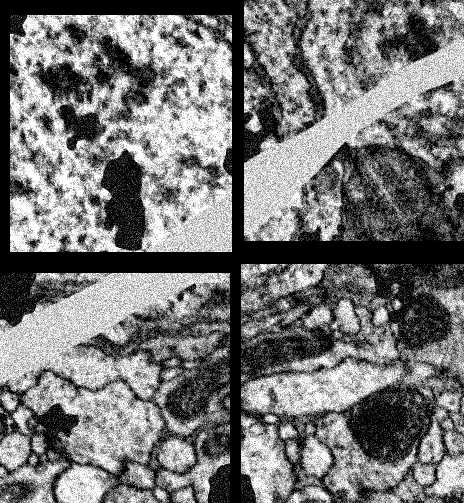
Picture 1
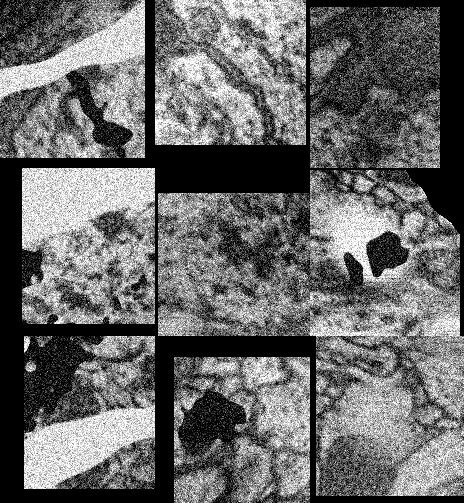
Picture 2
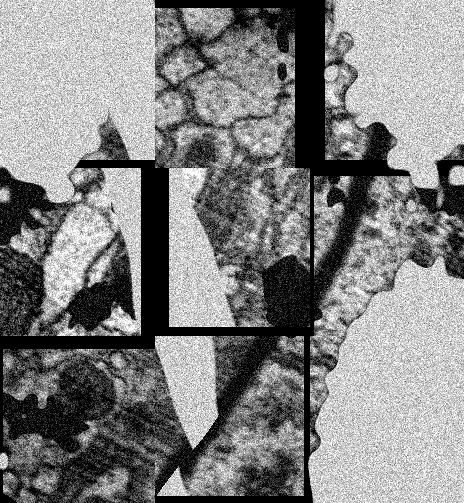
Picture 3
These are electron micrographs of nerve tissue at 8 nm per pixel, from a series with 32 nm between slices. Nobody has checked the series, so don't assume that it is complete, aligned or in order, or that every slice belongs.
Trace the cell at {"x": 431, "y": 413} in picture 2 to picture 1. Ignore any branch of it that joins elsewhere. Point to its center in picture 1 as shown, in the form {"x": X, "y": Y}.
{"x": 287, "y": 430}

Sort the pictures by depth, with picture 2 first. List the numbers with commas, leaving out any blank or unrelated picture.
2, 3, 1

